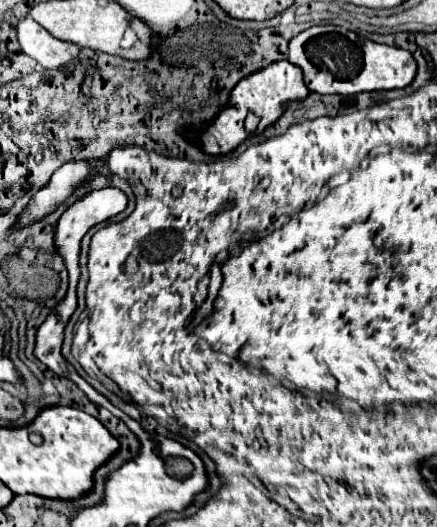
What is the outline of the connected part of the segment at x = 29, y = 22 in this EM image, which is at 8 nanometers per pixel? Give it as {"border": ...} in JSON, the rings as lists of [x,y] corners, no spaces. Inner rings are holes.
{"border":[[[26,16],[18,22],[18,42],[22,50],[42,68],[60,68],[80,52],[76,44],[54,38],[32,16]]]}

